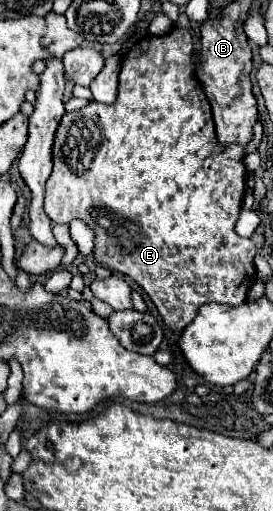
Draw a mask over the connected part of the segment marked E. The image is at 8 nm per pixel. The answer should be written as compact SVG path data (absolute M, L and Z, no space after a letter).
M172 29L170 33L156 37L156 35L146 35L142 37L122 59L122 71L120 71L120 89L118 89L118 99L112 105L102 105L96 101L90 101L84 109L64 113L56 137L54 137L54 147L52 147L52 159L54 159L54 169L52 175L46 181L46 201L44 201L44 211L52 219L52 223L68 223L70 219L82 219L94 233L94 257L102 267L108 267L110 271L118 271L134 279L154 301L156 309L164 317L164 323L172 331L182 331L198 313L198 307L204 303L222 303L222 305L240 305L248 297L248 289L252 287L252 279L256 279L256 269L254 269L254 257L256 257L256 245L252 239L240 237L236 233L236 221L240 217L242 209L242 199L244 199L244 149L242 147L220 147L216 141L214 133L214 123L212 123L212 109L208 105L204 87L196 79L192 71L192 37L188 31L178 31Z

